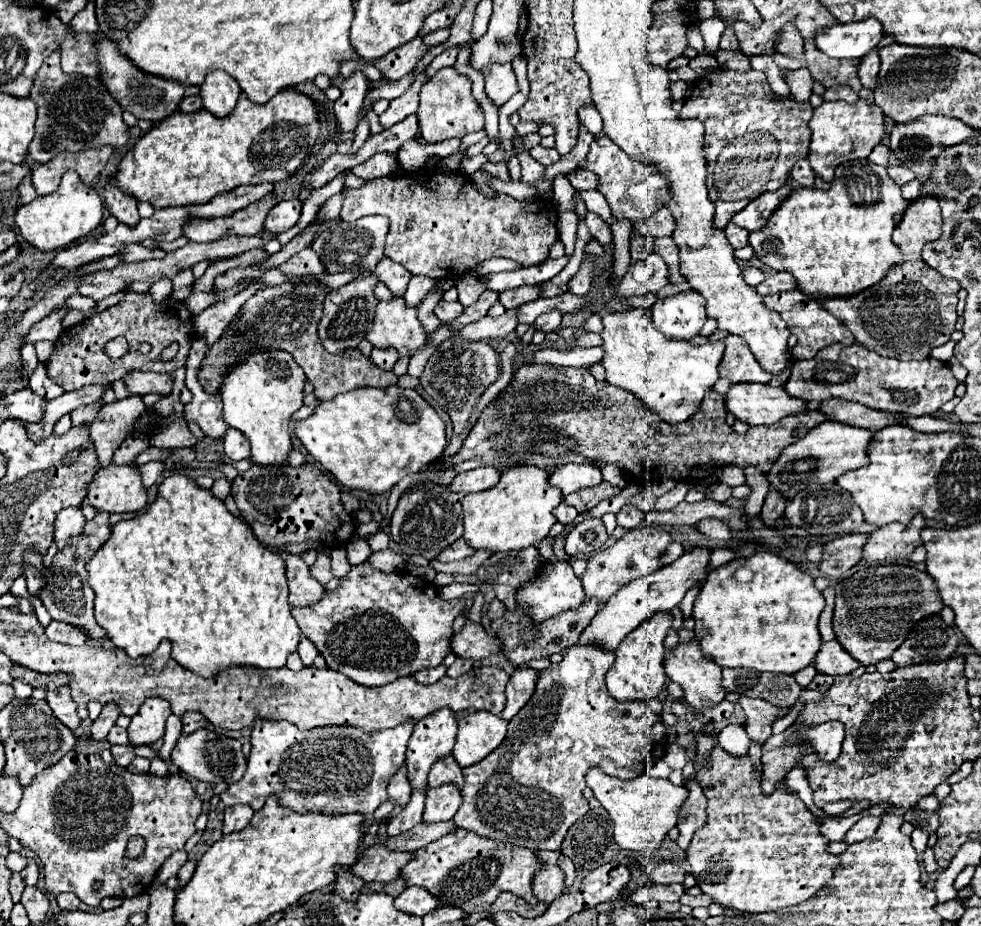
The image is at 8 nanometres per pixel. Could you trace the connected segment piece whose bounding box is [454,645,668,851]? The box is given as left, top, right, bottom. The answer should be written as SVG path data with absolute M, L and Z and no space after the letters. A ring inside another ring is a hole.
M574 645L564 653L560 663L550 665L540 673L536 693L508 723L508 737L504 737L504 745L500 745L492 757L480 761L480 765L464 769L462 805L454 815L454 825L474 831L480 837L528 847L532 851L556 851L574 821L590 811L590 805L582 795L582 789L586 787L584 777L590 767L600 767L606 775L632 781L662 759L668 747L664 741L666 725L646 707L646 703L622 703L610 697L604 675L612 663L614 653L598 649L596 645Z

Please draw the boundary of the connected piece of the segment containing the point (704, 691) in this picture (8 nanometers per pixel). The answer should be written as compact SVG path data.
M696 637L690 639L690 641L678 643L672 651L666 651L664 667L666 667L666 675L684 689L684 701L688 705L692 705L694 709L714 707L726 695L724 687L720 685L720 679L722 679L720 671L722 669L712 661L712 657L704 657L704 653L700 653L700 643L698 643Z

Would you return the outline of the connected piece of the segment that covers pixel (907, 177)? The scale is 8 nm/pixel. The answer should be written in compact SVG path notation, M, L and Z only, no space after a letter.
M888 167L888 173L890 173L890 177L898 183L898 185L906 185L906 183L910 183L910 181L914 181L916 179L916 175L908 169L908 167Z

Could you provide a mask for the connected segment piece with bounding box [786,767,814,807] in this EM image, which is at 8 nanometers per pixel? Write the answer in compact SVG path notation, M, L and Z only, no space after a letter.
M792 767L790 771L788 771L788 775L786 775L786 781L788 781L788 787L792 787L792 789L796 789L798 791L798 795L800 795L800 799L806 803L806 807L812 807L814 803L812 803L812 789L810 789L810 785L808 785L808 781L806 781L806 773L804 773L804 769L800 769L800 767Z

